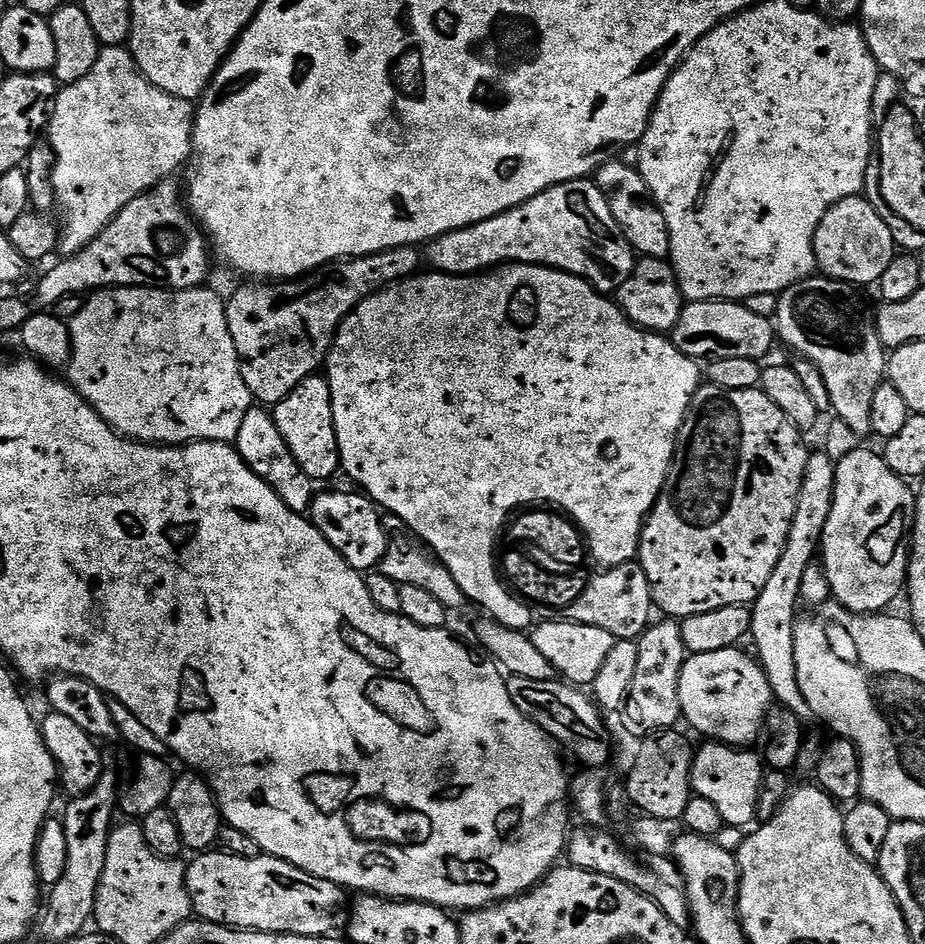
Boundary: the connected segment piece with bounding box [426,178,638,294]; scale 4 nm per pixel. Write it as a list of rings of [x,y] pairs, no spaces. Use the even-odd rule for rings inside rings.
[[[591,179],[571,180],[554,186],[526,202],[522,206],[506,210],[486,222],[478,222],[469,228],[459,228],[447,232],[431,241],[426,248],[426,260],[437,272],[446,272],[449,276],[471,276],[506,264],[540,264],[544,268],[557,268],[560,272],[569,272],[580,276],[593,288],[605,294],[615,293],[617,288],[630,278],[638,254],[632,249],[632,243],[618,226],[616,215],[608,204],[608,197]]]

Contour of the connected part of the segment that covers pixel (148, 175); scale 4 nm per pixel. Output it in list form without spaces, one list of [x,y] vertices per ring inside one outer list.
[[[124,46],[101,47],[94,70],[73,84],[63,85],[50,109],[46,140],[52,146],[52,185],[56,208],[64,215],[58,228],[58,248],[65,257],[81,252],[108,228],[108,224],[134,198],[165,183],[187,165],[192,153],[193,101],[174,98],[158,90],[140,73],[136,59]]]

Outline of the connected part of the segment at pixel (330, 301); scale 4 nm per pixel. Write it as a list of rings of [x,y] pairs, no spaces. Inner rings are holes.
[[[409,246],[386,250],[373,256],[353,255],[350,260],[329,264],[327,268],[301,276],[299,280],[244,282],[232,297],[230,295],[227,297],[226,307],[230,334],[238,350],[242,378],[250,390],[253,401],[264,406],[275,406],[281,400],[285,400],[307,376],[319,373],[327,361],[328,351],[332,348],[332,341],[336,339],[340,323],[375,292],[380,292],[391,284],[398,284],[401,280],[407,280],[409,276],[417,275],[421,271],[420,260],[422,264],[421,249]]]

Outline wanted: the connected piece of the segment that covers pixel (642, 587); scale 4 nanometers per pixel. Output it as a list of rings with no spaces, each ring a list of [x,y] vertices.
[[[639,562],[619,564],[616,568],[606,568],[589,575],[588,584],[578,594],[573,604],[563,609],[563,619],[575,624],[598,626],[617,640],[636,640],[643,636],[653,619],[652,587]]]

